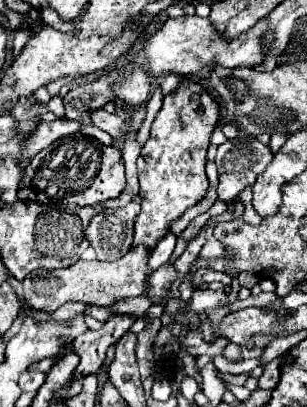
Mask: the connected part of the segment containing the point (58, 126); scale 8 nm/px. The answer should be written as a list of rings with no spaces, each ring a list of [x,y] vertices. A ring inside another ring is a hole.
[[[57,119],[57,121],[51,121],[51,123],[39,125],[39,129],[31,137],[31,141],[27,141],[27,145],[23,147],[23,157],[37,155],[39,149],[51,145],[55,139],[59,139],[63,135],[69,135],[69,133],[79,131],[79,127],[81,127],[79,121],[69,119]]]

